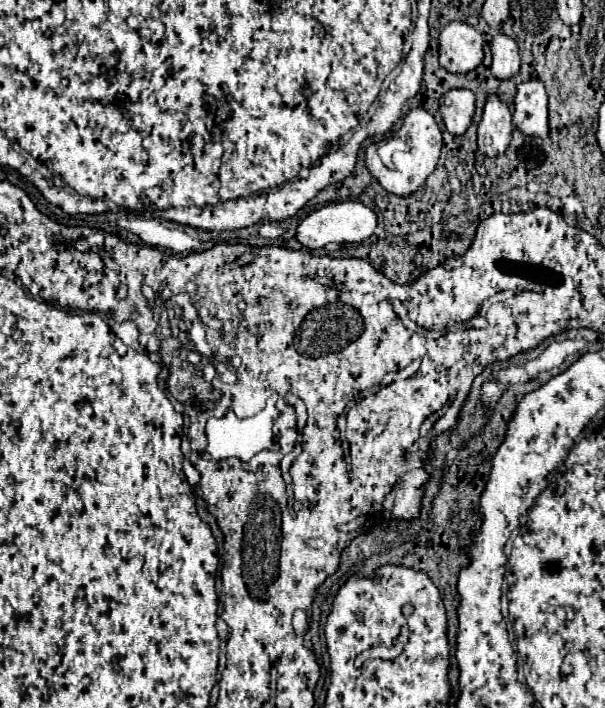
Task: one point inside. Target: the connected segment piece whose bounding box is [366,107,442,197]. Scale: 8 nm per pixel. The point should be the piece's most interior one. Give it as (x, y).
(423, 138)

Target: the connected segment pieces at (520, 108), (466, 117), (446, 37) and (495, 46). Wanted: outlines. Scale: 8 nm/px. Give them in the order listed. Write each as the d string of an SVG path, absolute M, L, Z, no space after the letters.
M530 79L518 85L512 125L528 137L548 137L548 95L542 81Z
M452 89L440 97L440 115L446 131L452 135L464 135L472 123L476 105L474 93L468 89Z
M452 21L440 33L440 65L450 73L474 71L484 59L484 37L470 25Z
M498 33L492 43L492 65L490 71L496 79L510 79L520 71L520 53L518 53L518 45L512 37L506 37L502 33Z

